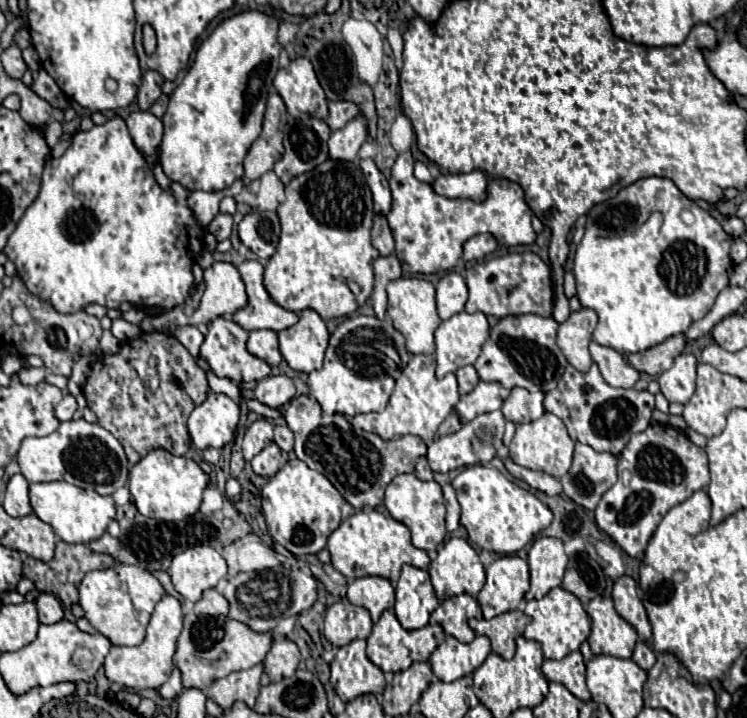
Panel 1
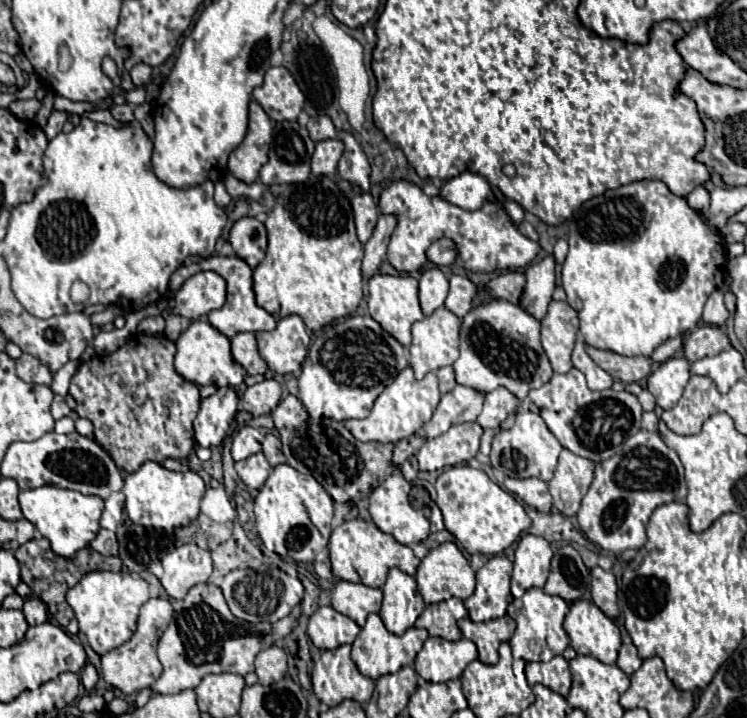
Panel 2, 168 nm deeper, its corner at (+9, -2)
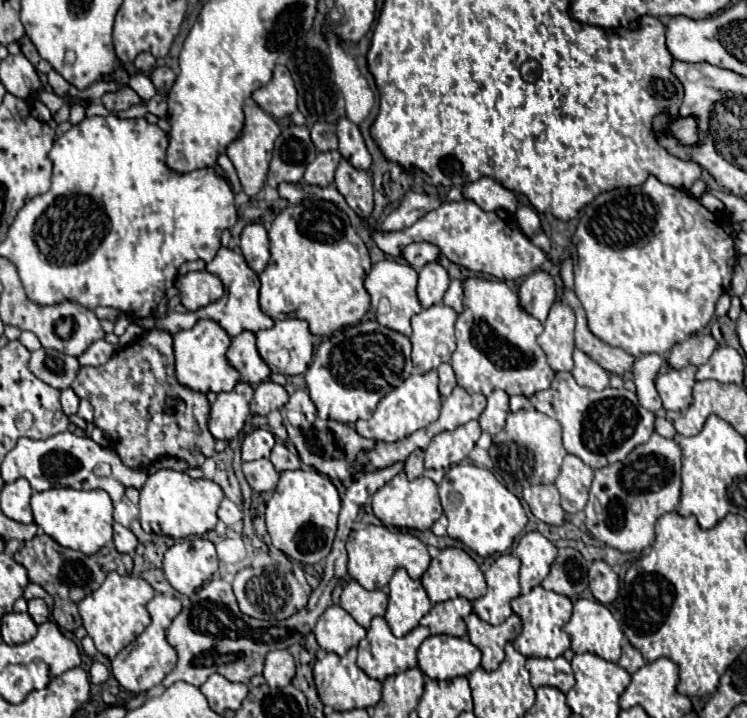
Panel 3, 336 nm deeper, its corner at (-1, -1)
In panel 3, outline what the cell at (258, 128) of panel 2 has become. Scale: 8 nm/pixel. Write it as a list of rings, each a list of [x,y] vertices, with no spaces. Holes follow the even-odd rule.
[[[246,99],[248,105],[244,105],[244,127],[240,131],[240,135],[226,147],[226,155],[232,159],[240,183],[242,183],[242,191],[250,197],[254,197],[266,181],[266,173],[268,173],[268,163],[272,159],[272,149],[274,149],[274,141],[280,135],[280,127],[276,123],[276,119],[268,113],[264,113],[252,99]]]

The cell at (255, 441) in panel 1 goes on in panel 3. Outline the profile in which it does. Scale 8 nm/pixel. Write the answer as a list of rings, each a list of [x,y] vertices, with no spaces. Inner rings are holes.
[[[256,429],[242,441],[242,461],[254,461],[270,457],[270,451],[276,443],[275,437],[266,429]]]

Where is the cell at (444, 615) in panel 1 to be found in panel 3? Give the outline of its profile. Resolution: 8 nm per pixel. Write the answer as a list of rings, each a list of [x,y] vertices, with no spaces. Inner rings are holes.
[[[458,597],[444,603],[436,603],[422,619],[420,625],[428,627],[432,635],[454,635],[466,637],[466,623],[463,616],[472,612],[472,602],[464,597]]]

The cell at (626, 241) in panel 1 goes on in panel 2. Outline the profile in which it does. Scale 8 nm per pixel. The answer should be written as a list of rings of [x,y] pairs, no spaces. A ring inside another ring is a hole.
[[[660,180],[632,182],[632,184],[620,186],[616,190],[608,190],[606,194],[584,202],[572,214],[572,218],[568,220],[568,246],[570,246],[570,250],[568,250],[568,256],[566,256],[564,264],[562,264],[562,286],[566,290],[568,304],[574,310],[578,310],[580,332],[582,332],[582,336],[584,336],[588,346],[598,348],[598,350],[610,350],[610,352],[616,352],[616,354],[622,354],[622,356],[650,356],[656,350],[656,346],[662,344],[664,340],[690,332],[700,322],[702,308],[704,308],[708,296],[714,290],[719,289],[720,284],[725,280],[722,269],[726,263],[726,253],[720,234],[716,234],[706,224],[706,220],[688,206],[688,202],[684,198],[674,196],[668,190],[668,186],[664,182],[660,182]]]

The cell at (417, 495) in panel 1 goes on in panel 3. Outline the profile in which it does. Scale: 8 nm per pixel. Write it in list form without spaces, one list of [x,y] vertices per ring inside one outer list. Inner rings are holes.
[[[400,471],[386,485],[382,485],[372,495],[372,511],[386,527],[398,529],[430,529],[432,523],[442,515],[442,505],[438,499],[438,485],[428,477],[418,477],[408,481],[406,473]]]

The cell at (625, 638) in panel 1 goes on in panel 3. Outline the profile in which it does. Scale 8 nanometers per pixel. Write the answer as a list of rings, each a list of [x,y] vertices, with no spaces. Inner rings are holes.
[[[578,599],[564,631],[572,639],[574,653],[594,653],[612,663],[620,659],[620,643],[624,633],[602,603]]]

